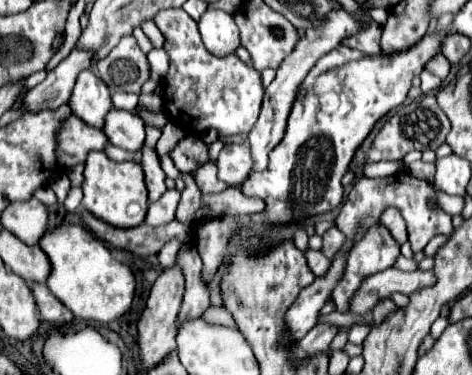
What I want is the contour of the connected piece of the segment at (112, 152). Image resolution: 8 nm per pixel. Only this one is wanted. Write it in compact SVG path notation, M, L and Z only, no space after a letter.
M108 143L108 147L104 149L104 153L110 157L110 159L114 159L114 161L126 161L126 159L130 159L130 161L138 161L140 163L140 157L142 157L142 153L128 153L128 151L124 151L124 149L118 149L118 147L112 147L112 143Z

